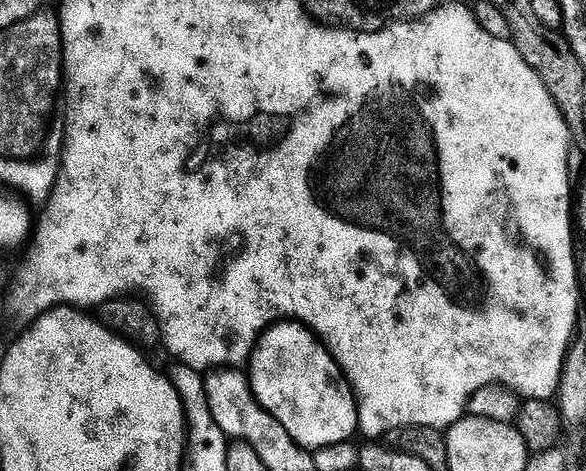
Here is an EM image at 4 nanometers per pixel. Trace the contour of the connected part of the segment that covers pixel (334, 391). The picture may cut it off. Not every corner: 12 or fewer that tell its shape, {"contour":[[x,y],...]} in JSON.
{"contour":[[280,322],[249,372],[308,450],[354,441],[359,404],[312,329]]}

